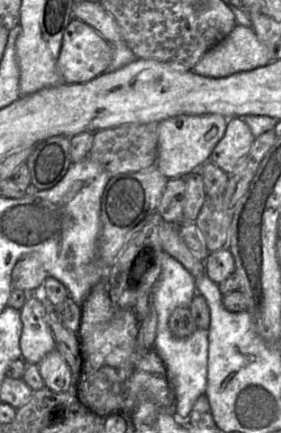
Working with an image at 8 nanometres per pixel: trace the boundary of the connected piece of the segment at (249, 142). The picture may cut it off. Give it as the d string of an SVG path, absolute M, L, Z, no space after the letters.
M229 118L226 132L212 151L209 160L225 173L230 174L249 153L255 139L242 118Z

